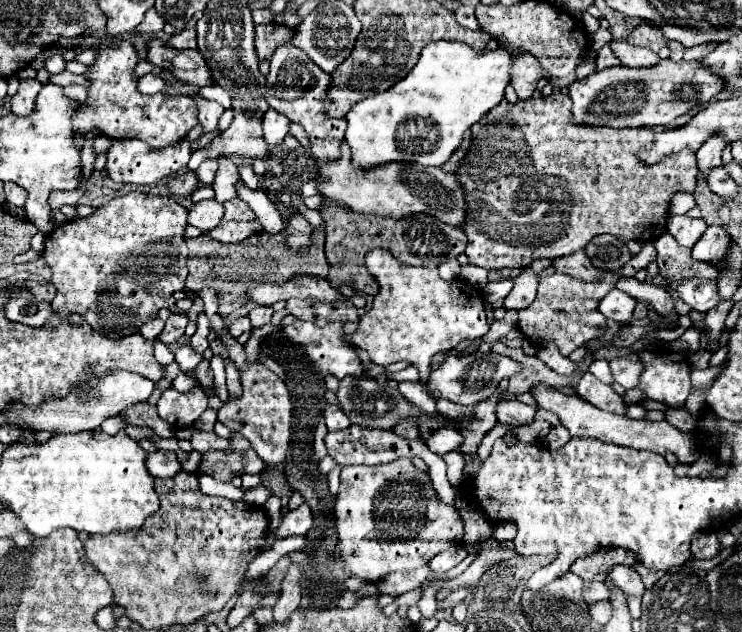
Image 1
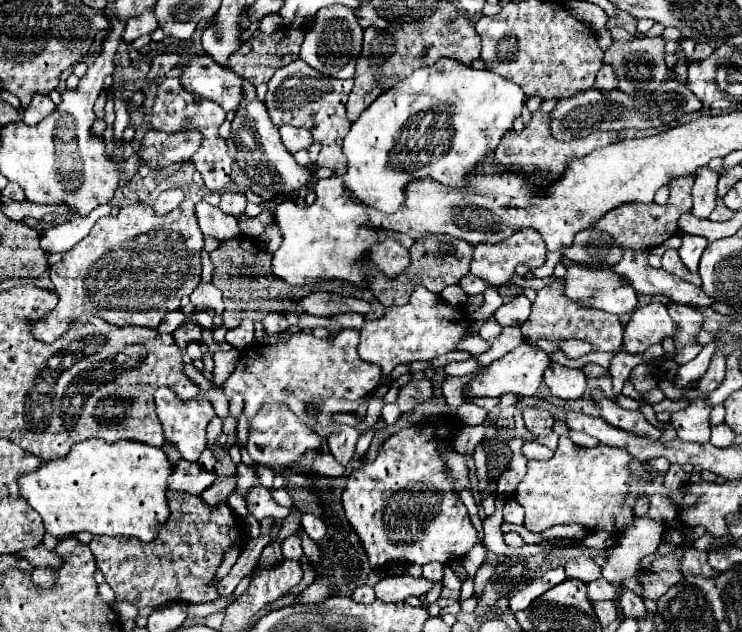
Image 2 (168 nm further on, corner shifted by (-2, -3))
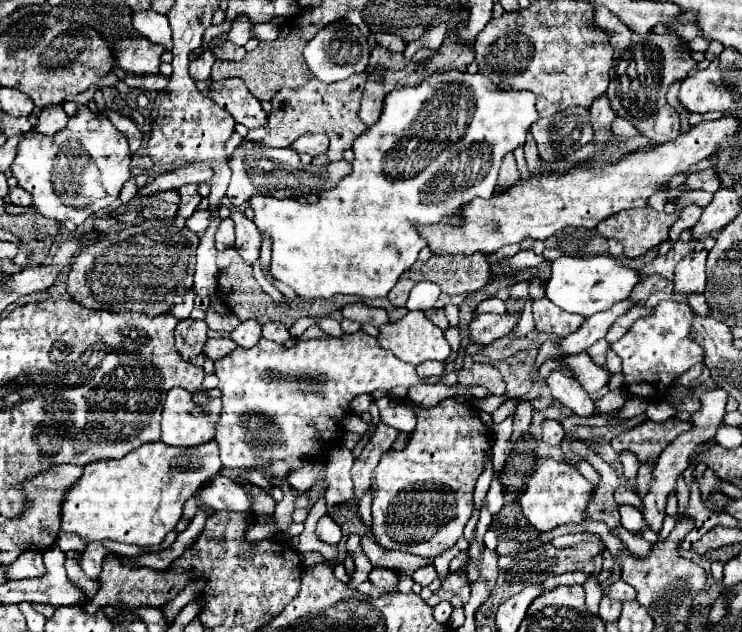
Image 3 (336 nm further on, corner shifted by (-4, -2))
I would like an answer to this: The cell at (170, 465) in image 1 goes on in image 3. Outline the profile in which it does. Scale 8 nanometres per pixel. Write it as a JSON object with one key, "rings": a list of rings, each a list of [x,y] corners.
{"rings":[[[217,476],[213,482],[203,486],[197,492],[197,498],[215,510],[233,510],[233,512],[247,512],[251,510],[253,504],[253,496],[239,482],[227,476]]]}

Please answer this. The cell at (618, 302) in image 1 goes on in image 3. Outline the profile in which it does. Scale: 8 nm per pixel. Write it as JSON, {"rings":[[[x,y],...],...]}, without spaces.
{"rings":[[[599,254],[591,258],[561,256],[553,262],[553,272],[547,282],[547,298],[571,314],[581,314],[585,318],[611,308],[615,302],[631,296],[633,286],[639,282],[639,272],[617,262],[609,254]]]}

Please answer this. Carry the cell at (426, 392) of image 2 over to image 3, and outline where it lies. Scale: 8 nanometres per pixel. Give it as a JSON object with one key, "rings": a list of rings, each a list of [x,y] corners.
{"rings":[[[447,398],[429,410],[417,408],[409,400],[403,406],[415,410],[417,428],[409,434],[403,450],[387,450],[373,470],[373,534],[385,550],[403,550],[415,556],[435,558],[455,546],[473,514],[475,482],[485,468],[485,454],[491,454],[489,428],[481,422],[477,408],[455,398]]]}

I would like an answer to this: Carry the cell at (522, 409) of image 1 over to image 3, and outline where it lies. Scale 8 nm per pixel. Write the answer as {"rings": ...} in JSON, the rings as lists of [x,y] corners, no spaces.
{"rings":[[[545,420],[541,424],[542,441],[550,446],[560,446],[565,440],[565,430],[563,426],[555,420]]]}

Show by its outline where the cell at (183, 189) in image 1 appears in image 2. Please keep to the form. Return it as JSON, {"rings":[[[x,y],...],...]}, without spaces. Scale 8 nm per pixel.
{"rings":[[[169,189],[169,191],[163,191],[157,201],[153,203],[153,207],[159,211],[159,213],[169,213],[173,211],[175,207],[178,207],[184,200],[184,193],[181,189]]]}

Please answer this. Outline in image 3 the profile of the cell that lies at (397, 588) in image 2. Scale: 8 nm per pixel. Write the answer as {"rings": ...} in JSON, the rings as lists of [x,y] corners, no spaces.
{"rings":[[[373,568],[373,570],[369,572],[369,580],[371,580],[377,588],[381,588],[381,590],[385,590],[385,592],[395,592],[395,590],[397,590],[397,574],[395,574],[393,570]]]}

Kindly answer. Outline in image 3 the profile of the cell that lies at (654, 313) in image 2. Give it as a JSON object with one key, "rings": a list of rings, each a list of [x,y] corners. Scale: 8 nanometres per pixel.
{"rings":[[[663,300],[657,304],[655,314],[647,318],[639,318],[631,324],[629,332],[619,340],[613,342],[609,348],[621,358],[621,374],[623,374],[623,386],[631,396],[641,396],[645,400],[651,400],[651,396],[659,396],[667,392],[681,374],[685,374],[695,362],[703,362],[703,348],[693,340],[693,312],[689,304],[675,302],[675,300]]]}

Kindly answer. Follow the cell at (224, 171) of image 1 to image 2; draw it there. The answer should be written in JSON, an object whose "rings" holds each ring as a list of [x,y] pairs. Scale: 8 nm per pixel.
{"rings":[[[225,189],[225,191],[221,193],[221,203],[219,203],[219,207],[221,207],[225,213],[231,213],[231,215],[245,213],[245,207],[247,207],[247,197],[245,197],[245,193]]]}

